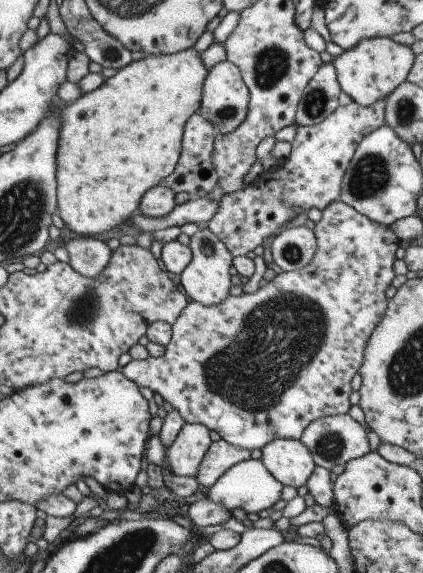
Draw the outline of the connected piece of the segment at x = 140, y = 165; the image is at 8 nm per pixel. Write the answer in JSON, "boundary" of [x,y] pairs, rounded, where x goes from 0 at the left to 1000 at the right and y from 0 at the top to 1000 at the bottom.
{"boundary":[[[456,84],[409,92],[402,96],[352,96],[324,106],[310,106],[300,115],[281,120],[279,126],[243,141],[220,161],[191,166],[180,176],[158,180],[158,185],[144,192],[147,216],[142,220],[142,243],[135,264],[135,332],[132,344],[139,353],[135,358],[135,373],[147,380],[163,401],[187,408],[187,412],[217,414],[243,405],[258,405],[272,394],[291,391],[305,384],[314,372],[329,370],[326,360],[336,342],[364,325],[376,321],[400,326],[409,335],[442,335],[452,346],[489,344],[511,330],[515,307],[501,291],[501,262],[506,244],[513,234],[506,220],[480,202],[463,199],[473,192],[480,148],[489,136],[492,124],[475,96]]]}

